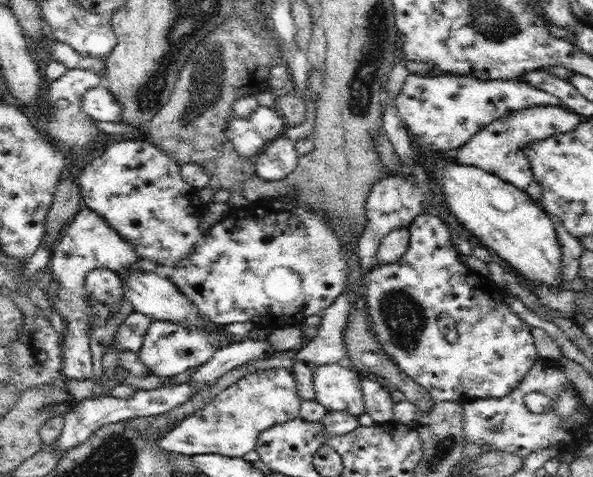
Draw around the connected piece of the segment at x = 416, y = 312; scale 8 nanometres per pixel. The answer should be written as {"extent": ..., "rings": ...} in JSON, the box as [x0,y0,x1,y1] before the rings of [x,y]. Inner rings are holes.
{"extent":[364,214,541,402],"rings":[[[435,214],[417,215],[410,225],[410,244],[407,251],[403,253],[397,261],[390,264],[377,264],[371,268],[369,281],[365,286],[364,298],[368,311],[368,322],[373,334],[377,336],[379,344],[383,346],[385,353],[399,366],[399,369],[406,373],[408,377],[414,379],[419,385],[423,386],[437,402],[442,401],[470,401],[473,399],[487,399],[508,396],[513,390],[519,387],[524,377],[530,372],[534,362],[541,359],[535,347],[535,341],[531,334],[530,326],[515,311],[509,308],[509,303],[505,302],[505,290],[501,286],[492,285],[478,272],[472,271],[465,262],[459,260],[457,248],[451,242],[451,232],[449,224]]]}

